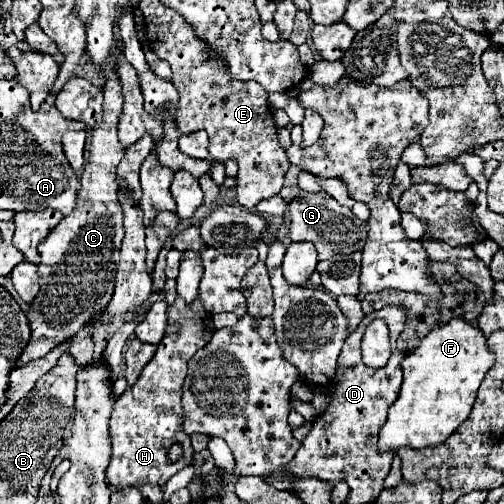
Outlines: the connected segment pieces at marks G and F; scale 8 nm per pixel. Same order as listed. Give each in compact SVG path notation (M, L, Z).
M299 192L299 196L289 202L289 216L291 216L291 224L289 224L289 238L293 242L299 240L309 240L315 244L319 260L327 260L331 256L335 256L343 246L347 244L363 244L367 238L367 224L361 222L349 208L341 206L335 198L331 198L325 192Z
M453 318L447 324L433 326L411 356L401 362L403 386L379 432L379 452L403 446L421 450L445 442L469 418L479 384L493 364L495 354L487 348L487 338L475 324Z

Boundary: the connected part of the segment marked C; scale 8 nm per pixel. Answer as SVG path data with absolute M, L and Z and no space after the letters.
M117 78L107 80L103 102L103 120L93 128L89 162L81 176L81 190L77 192L75 210L65 216L39 244L41 290L31 302L27 320L31 338L15 366L43 358L55 346L69 340L83 324L101 312L115 288L115 272L119 262L119 244L123 240L123 210L117 200L117 166L125 156L125 146L117 138L119 112L123 110L121 84Z

